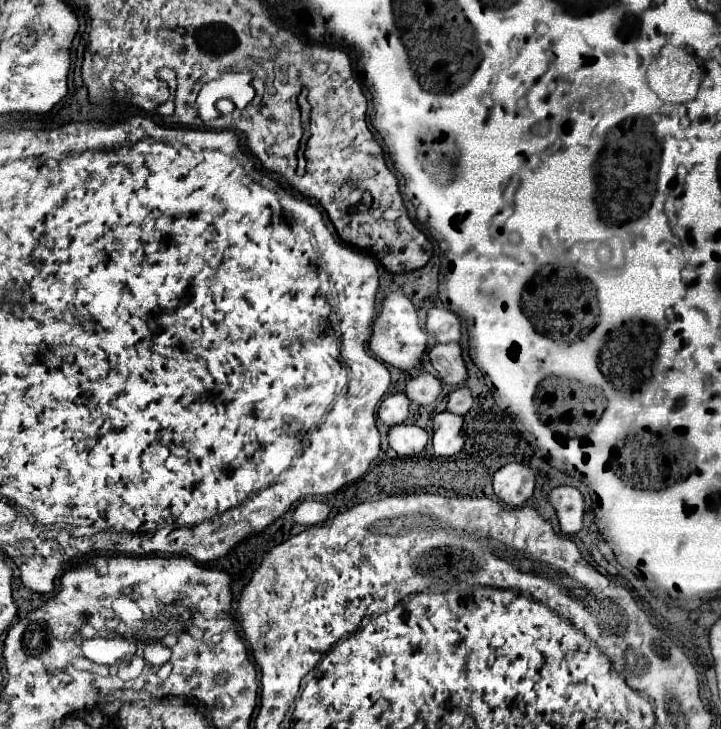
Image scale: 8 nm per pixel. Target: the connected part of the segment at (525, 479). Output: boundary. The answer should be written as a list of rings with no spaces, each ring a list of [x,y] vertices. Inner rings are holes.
[[[509,463],[503,465],[493,477],[495,495],[509,507],[523,505],[535,487],[535,473],[527,465]]]

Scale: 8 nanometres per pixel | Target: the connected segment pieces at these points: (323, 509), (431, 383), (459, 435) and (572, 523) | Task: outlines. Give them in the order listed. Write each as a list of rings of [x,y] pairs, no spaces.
[[[305,499],[301,501],[295,511],[293,511],[293,519],[295,523],[301,523],[301,525],[317,525],[317,523],[323,523],[329,515],[329,507],[325,503],[319,503],[319,501],[313,501],[313,499]]]
[[[419,373],[405,383],[405,393],[417,405],[431,405],[439,399],[441,381],[429,373]]]
[[[441,411],[433,417],[433,449],[439,457],[457,455],[463,449],[463,417]]]
[[[555,487],[549,491],[549,503],[557,511],[561,531],[575,535],[583,527],[583,497],[575,487]]]

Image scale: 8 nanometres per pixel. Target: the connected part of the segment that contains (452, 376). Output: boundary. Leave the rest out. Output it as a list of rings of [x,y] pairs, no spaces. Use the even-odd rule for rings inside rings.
[[[435,343],[427,355],[443,383],[451,387],[465,383],[467,369],[463,363],[461,347],[457,343]]]

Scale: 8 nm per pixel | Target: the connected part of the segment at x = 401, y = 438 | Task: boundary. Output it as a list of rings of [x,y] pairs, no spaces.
[[[405,423],[393,425],[387,435],[389,447],[393,451],[397,451],[397,455],[405,455],[405,457],[419,455],[425,449],[427,439],[429,439],[429,435],[425,429],[421,429],[417,425],[405,425]]]

